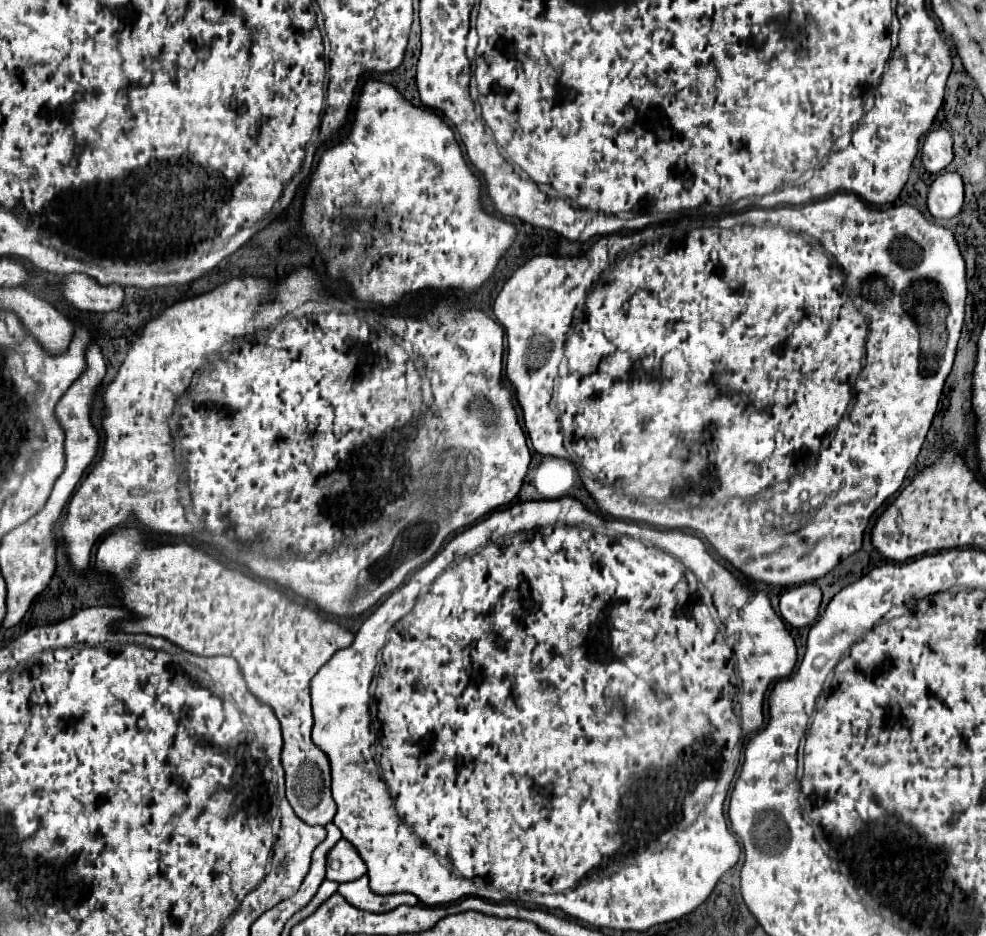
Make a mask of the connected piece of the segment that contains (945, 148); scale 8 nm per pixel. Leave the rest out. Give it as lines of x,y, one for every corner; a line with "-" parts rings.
932,130
922,144
922,164
928,172
944,170
954,158
952,136
948,130

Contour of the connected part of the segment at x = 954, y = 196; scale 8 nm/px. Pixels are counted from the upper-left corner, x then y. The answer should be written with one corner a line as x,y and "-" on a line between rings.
956,172
940,174
928,192
928,210
934,218
954,218
962,212
964,186

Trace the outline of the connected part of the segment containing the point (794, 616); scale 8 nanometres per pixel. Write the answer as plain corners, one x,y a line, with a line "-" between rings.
798,584
786,590
780,598
780,614
796,628
810,626
820,614
822,590
816,584

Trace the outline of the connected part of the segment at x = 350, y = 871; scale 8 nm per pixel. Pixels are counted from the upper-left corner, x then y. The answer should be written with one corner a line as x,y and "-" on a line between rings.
340,840
328,854
326,878
334,882
352,882
366,874
366,864
348,840

